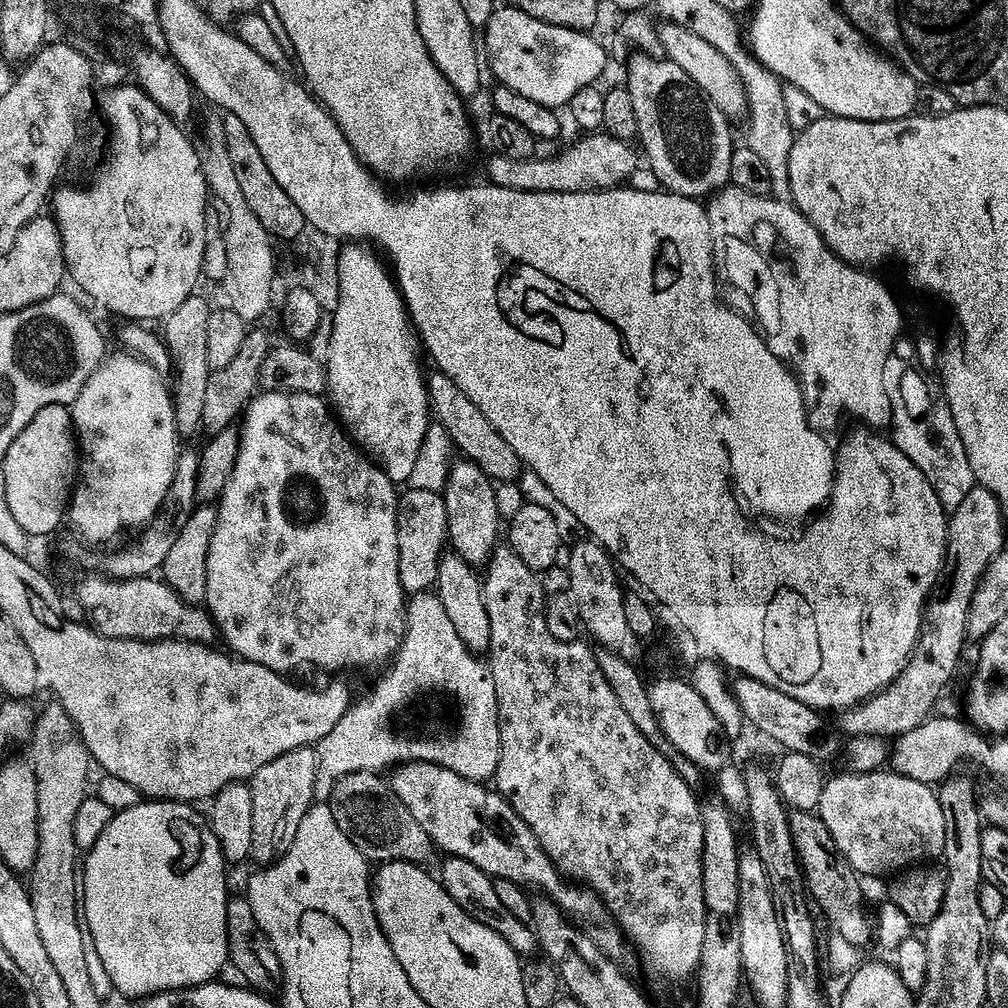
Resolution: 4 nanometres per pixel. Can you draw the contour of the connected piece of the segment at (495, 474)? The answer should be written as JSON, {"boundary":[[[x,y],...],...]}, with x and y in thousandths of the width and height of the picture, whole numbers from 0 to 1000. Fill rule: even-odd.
{"boundary":[[[436,367],[430,370],[423,377],[428,414],[432,420],[437,421],[444,429],[449,443],[461,455],[475,462],[475,465],[483,470],[486,476],[504,478],[512,475],[520,463],[510,446],[507,446],[505,439],[483,418],[478,407],[475,407],[474,403],[470,402],[462,391],[459,391],[452,379]]]}

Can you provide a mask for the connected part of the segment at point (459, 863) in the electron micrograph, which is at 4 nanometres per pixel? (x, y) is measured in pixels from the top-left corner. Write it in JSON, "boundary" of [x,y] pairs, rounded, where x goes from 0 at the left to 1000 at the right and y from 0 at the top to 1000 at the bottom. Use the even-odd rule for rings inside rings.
{"boundary":[[[444,849],[440,853],[437,865],[435,864],[435,871],[439,881],[446,887],[446,891],[450,891],[454,899],[468,908],[474,915],[478,915],[478,917],[496,927],[515,949],[529,949],[536,940],[531,922],[525,916],[516,913],[505,902],[500,901],[492,886],[489,870],[482,868],[470,856],[463,855],[453,849]]]}

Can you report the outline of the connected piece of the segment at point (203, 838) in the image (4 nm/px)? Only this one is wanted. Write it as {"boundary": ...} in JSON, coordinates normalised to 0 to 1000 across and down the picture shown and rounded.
{"boundary":[[[151,792],[123,805],[116,805],[86,846],[88,847],[87,858],[84,861],[82,858],[81,861],[81,909],[85,914],[85,925],[89,930],[94,951],[95,948],[99,951],[104,966],[111,971],[112,978],[123,988],[146,990],[157,984],[182,982],[195,976],[204,976],[213,973],[217,969],[214,967],[221,962],[222,955],[227,955],[225,897],[228,885],[226,885],[226,869],[222,866],[222,861],[224,861],[222,842],[210,825],[209,816],[201,809],[198,811],[190,802],[193,801],[187,796]]]}

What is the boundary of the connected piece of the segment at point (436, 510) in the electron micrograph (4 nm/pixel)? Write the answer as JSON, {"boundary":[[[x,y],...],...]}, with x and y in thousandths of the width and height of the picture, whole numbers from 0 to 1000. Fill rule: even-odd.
{"boundary":[[[417,484],[401,487],[393,498],[393,521],[397,528],[396,573],[402,588],[408,591],[424,587],[434,580],[437,556],[444,538],[444,524],[439,489]]]}

